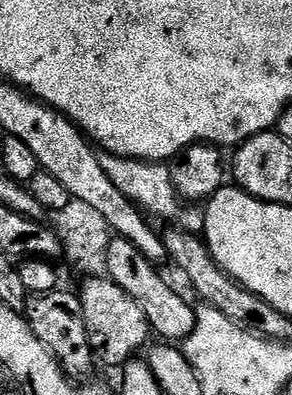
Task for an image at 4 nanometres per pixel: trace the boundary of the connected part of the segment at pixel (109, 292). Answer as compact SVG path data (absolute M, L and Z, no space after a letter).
M108 275L89 276L79 287L81 305L83 306L83 322L87 322L87 338L94 357L111 367L120 369L128 360L134 359L141 347L144 349L150 343L151 329L147 322L147 314L143 314L139 302L123 290Z

